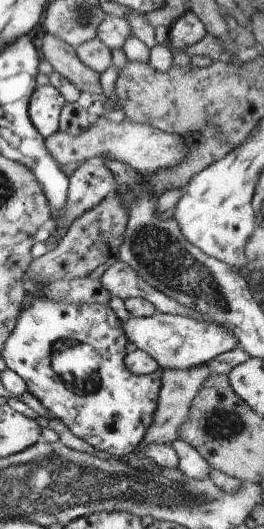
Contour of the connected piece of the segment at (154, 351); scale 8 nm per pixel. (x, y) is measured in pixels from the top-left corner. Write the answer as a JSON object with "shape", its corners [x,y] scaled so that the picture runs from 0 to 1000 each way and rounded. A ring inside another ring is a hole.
{"shape":[[[583,590],[568,599],[485,599],[455,605],[455,626],[470,629],[477,645],[492,645],[519,662],[568,671],[617,698],[720,698],[750,690],[784,688],[837,667],[902,658],[894,641],[845,616],[814,609],[750,607],[705,595],[652,595]]]}

